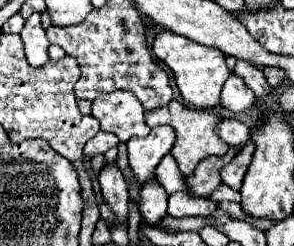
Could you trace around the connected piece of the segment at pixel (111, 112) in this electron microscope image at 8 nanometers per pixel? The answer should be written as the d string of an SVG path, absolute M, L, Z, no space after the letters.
M127 90L101 94L101 98L91 102L91 108L91 114L101 122L101 130L117 134L123 142L151 132L151 128L145 126L145 108L137 102L137 96Z

